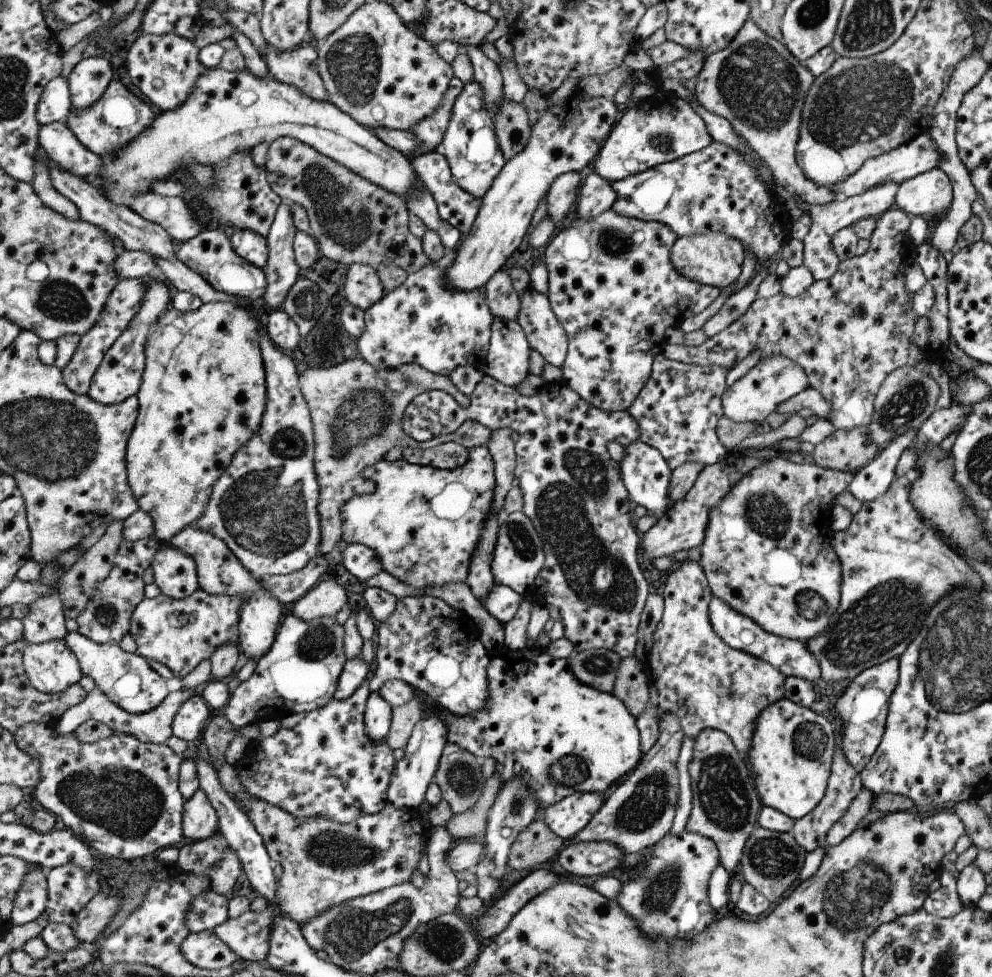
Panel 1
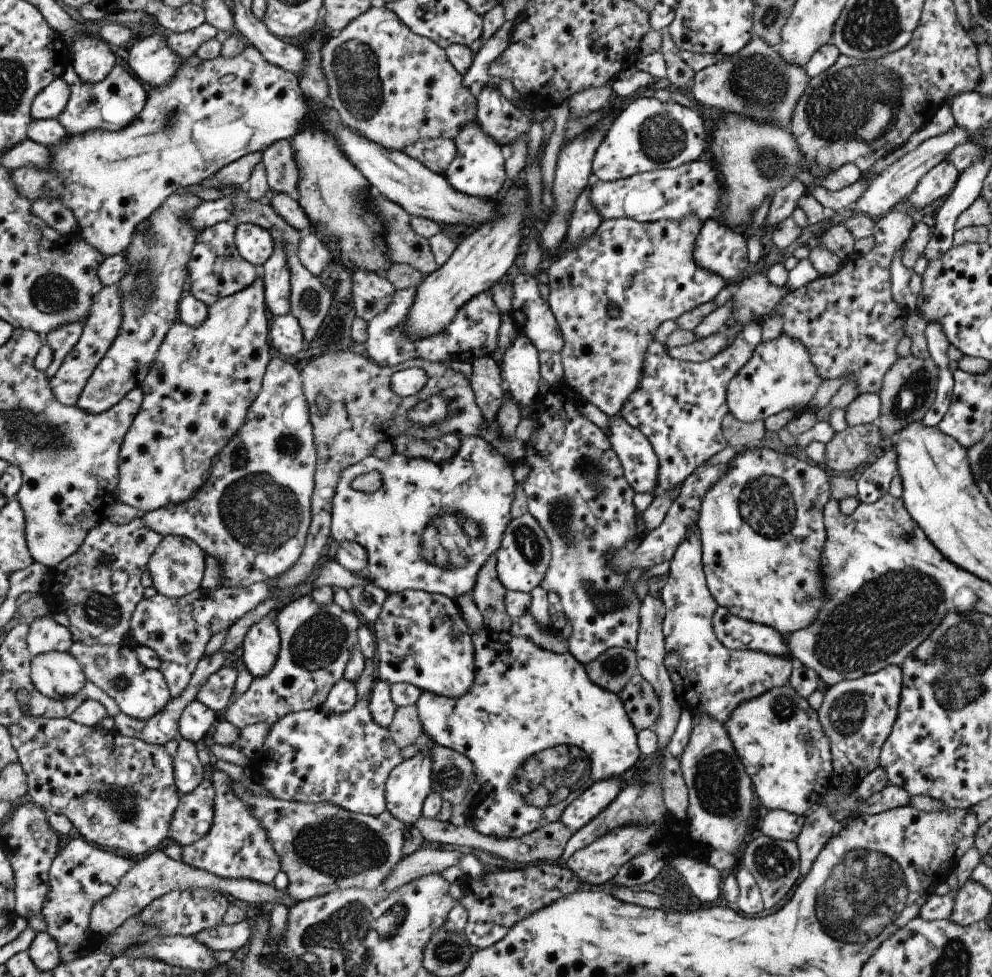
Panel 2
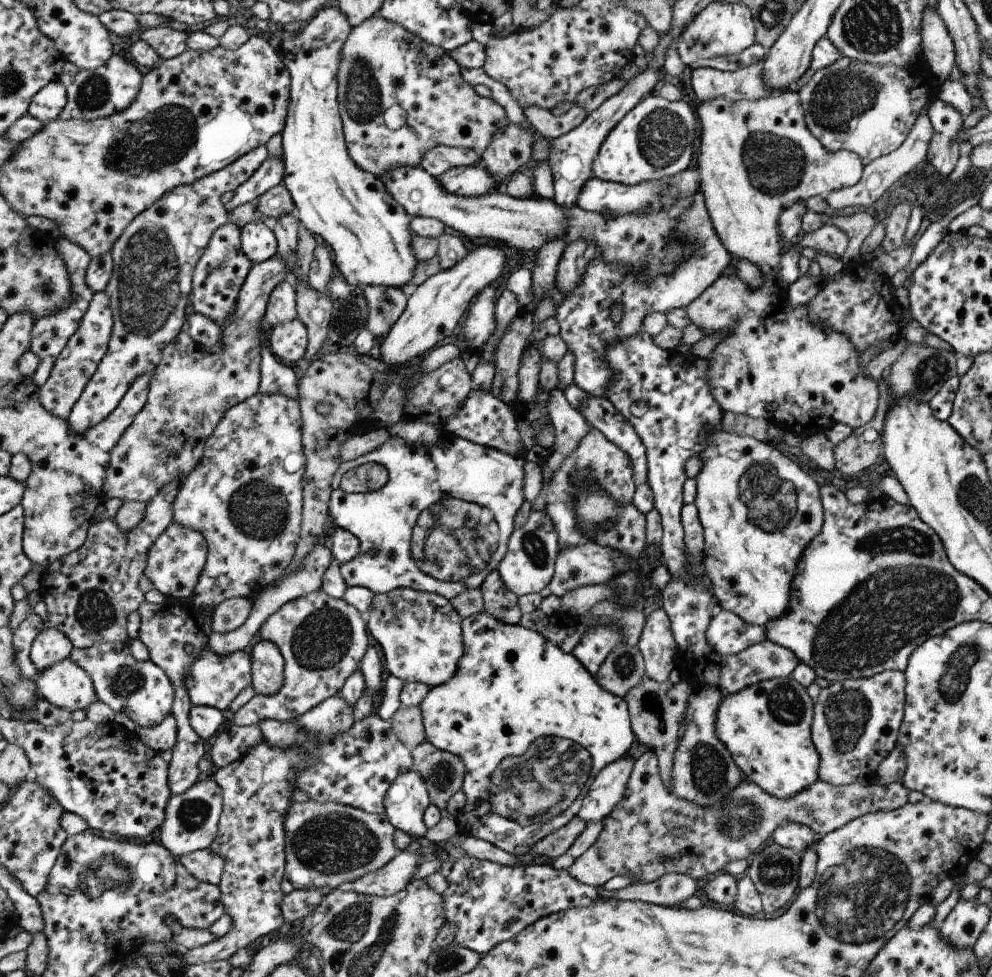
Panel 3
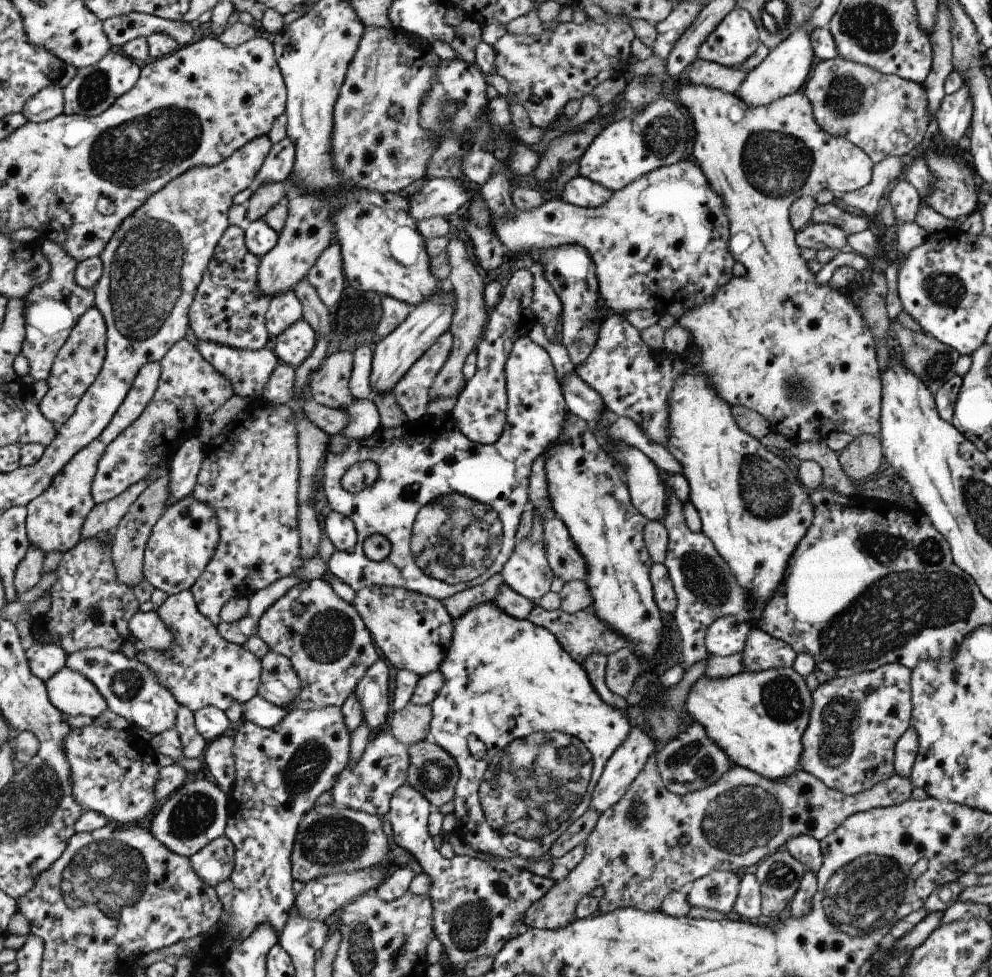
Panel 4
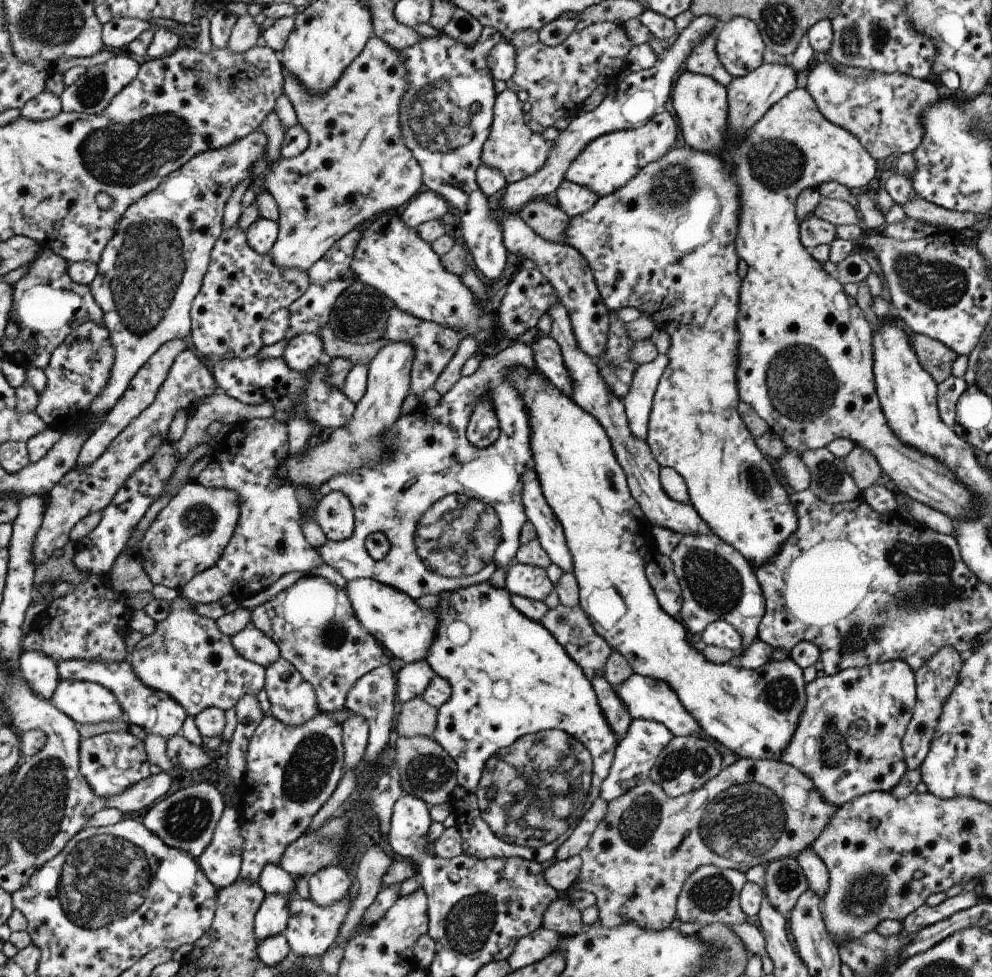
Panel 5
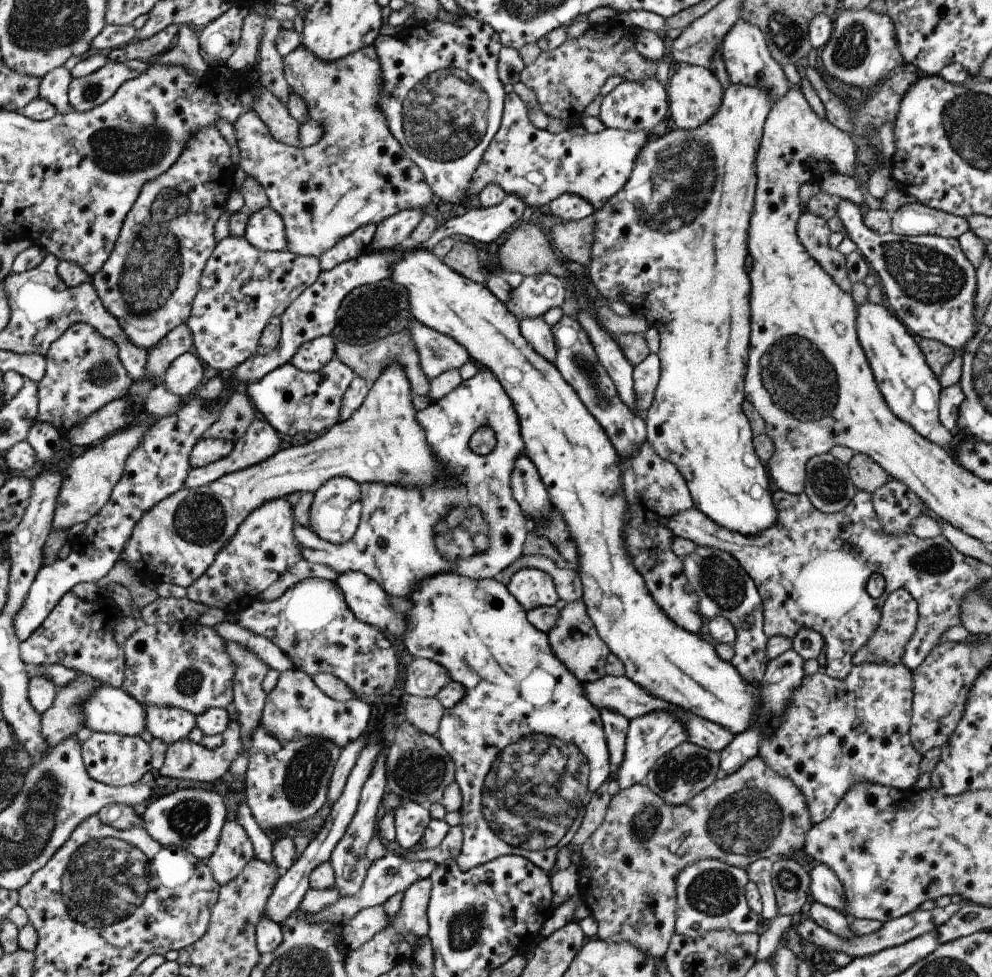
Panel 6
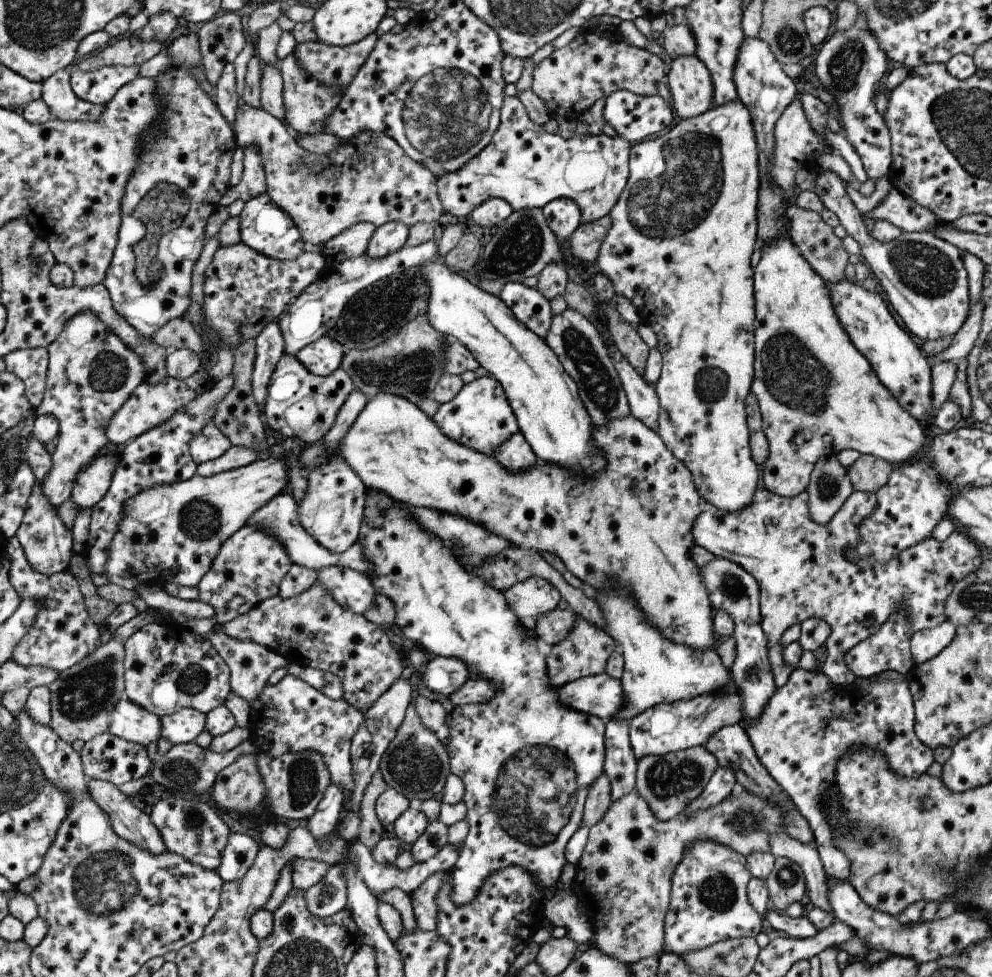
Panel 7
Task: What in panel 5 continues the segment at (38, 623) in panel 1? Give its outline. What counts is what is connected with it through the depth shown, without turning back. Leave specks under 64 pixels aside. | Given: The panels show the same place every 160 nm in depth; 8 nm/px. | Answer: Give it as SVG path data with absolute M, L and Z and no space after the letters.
M25 651L19 658L19 664L27 682L33 684L33 690L37 690L43 698L52 700L61 680L56 660L39 652Z

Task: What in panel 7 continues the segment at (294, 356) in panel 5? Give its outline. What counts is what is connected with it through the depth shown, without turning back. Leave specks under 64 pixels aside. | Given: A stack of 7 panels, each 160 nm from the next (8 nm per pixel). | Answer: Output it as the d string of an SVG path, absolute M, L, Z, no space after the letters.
M325 335L301 348L294 358L313 375L328 376L340 368L344 352L339 343Z

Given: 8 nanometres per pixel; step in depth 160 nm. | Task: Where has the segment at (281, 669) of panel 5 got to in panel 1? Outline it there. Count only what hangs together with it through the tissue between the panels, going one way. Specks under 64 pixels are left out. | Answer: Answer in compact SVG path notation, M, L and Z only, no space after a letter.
M193 526L187 527L163 544L176 546L196 560L201 589L214 595L233 595L246 600L240 612L239 643L245 656L258 663L275 643L277 626L280 624L279 618L282 618L281 603L283 601L269 595L268 588L264 586L261 579L257 579L248 570L224 540L217 538L209 531L202 531Z

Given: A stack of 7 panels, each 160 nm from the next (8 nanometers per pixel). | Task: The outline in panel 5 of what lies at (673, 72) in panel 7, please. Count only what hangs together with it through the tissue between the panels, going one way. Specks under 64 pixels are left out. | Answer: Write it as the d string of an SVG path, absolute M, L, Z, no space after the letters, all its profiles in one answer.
M684 71L683 74L677 76L670 92L671 104L673 106L673 116L677 117L677 124L679 124L679 130L681 130L681 136L685 145L691 150L697 150L697 152L705 152L705 154L717 154L721 158L721 162L725 164L725 168L729 170L729 178L733 178L733 182L737 184L737 204L739 204L739 212L737 214L737 238L735 238L734 250L737 257L743 260L747 264L747 274L741 280L739 286L739 293L737 294L739 302L737 302L737 316L735 316L735 332L737 332L737 369L735 370L735 386L738 394L738 400L747 404L754 412L766 423L769 431L777 435L778 438L785 444L785 452L781 454L781 457L777 460L777 464L781 469L781 474L785 478L785 482L789 485L791 490L800 492L809 488L811 482L809 476L809 470L803 465L800 460L801 452L805 450L816 450L817 448L825 447L831 440L846 439L851 440L854 446L865 448L870 454L873 454L873 458L880 467L880 470L889 476L893 481L895 488L898 493L906 494L911 500L925 504L933 510L941 512L944 516L949 519L961 520L965 516L973 516L975 514L975 506L973 504L973 494L969 494L969 490L965 490L965 486L961 486L961 482L957 482L953 478L953 474L949 474L945 470L945 466L941 466L937 460L909 448L909 446L903 446L895 436L893 432L889 430L889 426L885 424L883 414L881 414L879 402L876 396L873 379L873 346L872 342L872 328L869 323L865 320L863 312L857 307L853 297L847 296L842 290L842 286L839 285L834 275L827 274L823 271L822 264L819 264L813 260L813 258L807 254L807 250L800 244L798 236L798 224L799 221L795 218L795 202L797 196L803 190L811 187L818 187L819 185L827 182L837 182L841 186L849 189L854 194L860 192L871 185L879 178L879 172L877 170L876 161L869 157L869 154L863 150L859 145L859 142L849 132L842 130L841 128L834 126L831 122L822 118L815 106L815 102L811 99L811 96L803 88L795 88L791 90L786 96L783 96L776 104L773 104L753 124L749 126L749 130L745 130L741 142L733 142L729 136L729 120L727 120L727 96L726 88L721 86L707 76L701 74L693 74L688 71Z

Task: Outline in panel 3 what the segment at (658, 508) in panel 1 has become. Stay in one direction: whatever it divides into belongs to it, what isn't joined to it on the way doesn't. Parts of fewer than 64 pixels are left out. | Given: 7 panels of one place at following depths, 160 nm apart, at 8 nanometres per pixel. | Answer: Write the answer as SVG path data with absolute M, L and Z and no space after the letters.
M585 395L579 402L578 411L591 428L603 434L607 441L617 445L630 458L632 479L636 485L646 482L646 454L638 434L615 410L605 397Z

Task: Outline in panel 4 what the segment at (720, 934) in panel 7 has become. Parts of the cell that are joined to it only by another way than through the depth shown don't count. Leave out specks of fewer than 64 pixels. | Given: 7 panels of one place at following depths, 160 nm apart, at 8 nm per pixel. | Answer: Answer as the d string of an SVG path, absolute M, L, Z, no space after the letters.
M713 870L686 887L687 904L725 915L733 909L739 882L740 873Z

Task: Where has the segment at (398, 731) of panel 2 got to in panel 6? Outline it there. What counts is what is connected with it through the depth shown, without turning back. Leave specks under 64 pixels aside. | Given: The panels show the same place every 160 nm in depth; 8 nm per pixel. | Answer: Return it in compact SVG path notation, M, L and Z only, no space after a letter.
M409 695L405 700L403 714L405 721L411 723L417 730L427 735L434 735L443 710L443 706L440 706L434 697Z

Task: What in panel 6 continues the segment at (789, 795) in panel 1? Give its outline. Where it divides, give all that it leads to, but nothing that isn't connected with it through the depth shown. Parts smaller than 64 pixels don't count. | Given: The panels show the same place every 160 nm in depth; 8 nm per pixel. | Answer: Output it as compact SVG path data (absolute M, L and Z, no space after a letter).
M398 245L392 248L387 248L387 250L379 250L375 248L372 251L377 252L377 254L399 254L399 258L389 266L389 280L393 280L395 284L403 286L405 288L405 294L407 294L407 304L409 304L409 312L416 322L423 324L425 327L431 328L444 336L449 336L453 338L457 344L462 348L465 348L467 355L471 360L475 360L483 366L486 370L489 370L493 374L493 377L501 384L503 391L507 394L509 400L513 404L513 409L518 417L519 431L521 434L521 440L523 440L525 450L524 455L529 458L529 461L541 480L545 492L547 492L547 498L552 506L557 510L557 514L561 514L563 522L565 522L565 530L569 532L569 540L573 544L573 548L576 550L577 555L577 574L579 576L582 596L581 601L583 602L587 616L593 624L594 630L597 632L598 638L607 646L609 653L613 654L622 664L623 664L623 675L627 676L633 684L641 686L642 690L645 690L647 694L655 696L655 698L661 698L663 702L669 702L673 706L679 706L681 710L686 712L699 715L700 718L709 720L717 726L723 726L725 730L729 730L729 733L735 736L736 733L741 733L743 730L749 730L749 726L757 726L757 730L761 730L759 734L760 738L767 738L773 734L773 730L777 730L777 726L781 724L781 714L785 714L785 706L789 704L789 698L793 694L793 690L799 687L801 680L804 678L803 673L803 660L796 654L792 648L789 648L786 652L783 652L780 656L775 659L771 659L767 662L765 666L765 672L761 676L759 682L745 682L743 678L739 675L739 672L733 668L730 662L723 661L717 657L715 654L713 643L707 639L704 635L695 635L687 630L683 630L681 626L677 626L675 622L672 622L665 616L663 610L653 602L653 598L649 595L643 578L639 575L639 572L633 566L625 546L623 546L623 526L627 524L627 518L629 518L629 512L627 512L627 502L625 502L625 494L623 494L623 488L621 488L621 462L617 455L617 452L613 449L611 442L607 439L603 428L595 421L595 418L585 409L585 406L581 404L577 394L574 394L573 388L568 386L559 375L559 372L555 369L553 364L545 362L541 356L537 356L536 352L533 352L533 348L525 342L525 338L521 337L518 328L518 320L513 318L511 314L506 310L503 303L499 302L491 292L486 288L485 285L477 284L477 282L472 282L459 274L456 274L451 268L448 268L435 254L431 251L423 250L419 245Z

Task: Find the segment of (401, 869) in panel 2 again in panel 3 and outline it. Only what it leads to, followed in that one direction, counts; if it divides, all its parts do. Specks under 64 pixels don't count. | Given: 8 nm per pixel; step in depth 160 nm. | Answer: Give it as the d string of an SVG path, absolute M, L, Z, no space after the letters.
M398 851L381 868L368 872L343 887L365 896L386 897L399 892L410 880L417 865L423 862L419 855Z

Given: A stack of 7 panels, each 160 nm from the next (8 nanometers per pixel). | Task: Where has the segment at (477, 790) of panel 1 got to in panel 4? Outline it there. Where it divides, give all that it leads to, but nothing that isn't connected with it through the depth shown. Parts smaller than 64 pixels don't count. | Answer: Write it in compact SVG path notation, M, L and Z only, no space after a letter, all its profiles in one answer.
M419 741L407 747L409 767L405 783L415 788L431 808L452 801L458 780L457 764L439 746Z

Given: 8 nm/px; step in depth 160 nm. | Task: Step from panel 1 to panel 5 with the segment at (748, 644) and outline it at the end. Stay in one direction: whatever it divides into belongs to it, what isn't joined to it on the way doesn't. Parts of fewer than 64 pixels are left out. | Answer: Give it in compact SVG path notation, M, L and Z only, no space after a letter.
M713 617L710 622L706 622L704 629L696 639L699 646L715 646L718 648L725 648L735 654L741 650L741 638L737 634L735 628L730 626L726 621L723 621L720 617Z

